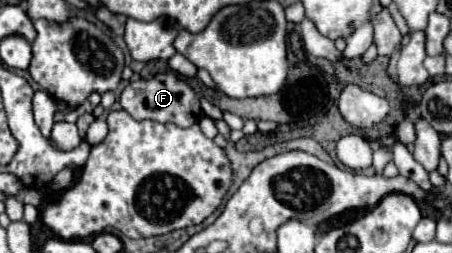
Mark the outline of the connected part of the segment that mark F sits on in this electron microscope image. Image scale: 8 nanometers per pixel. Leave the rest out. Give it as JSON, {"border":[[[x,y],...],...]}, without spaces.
{"border":[[[163,72],[149,80],[129,82],[127,88],[123,90],[119,102],[121,102],[123,110],[129,112],[135,120],[149,118],[155,122],[173,122],[177,126],[187,128],[187,126],[197,124],[203,116],[203,110],[199,106],[199,96],[193,92],[193,88],[185,80],[181,80],[173,72]]]}

